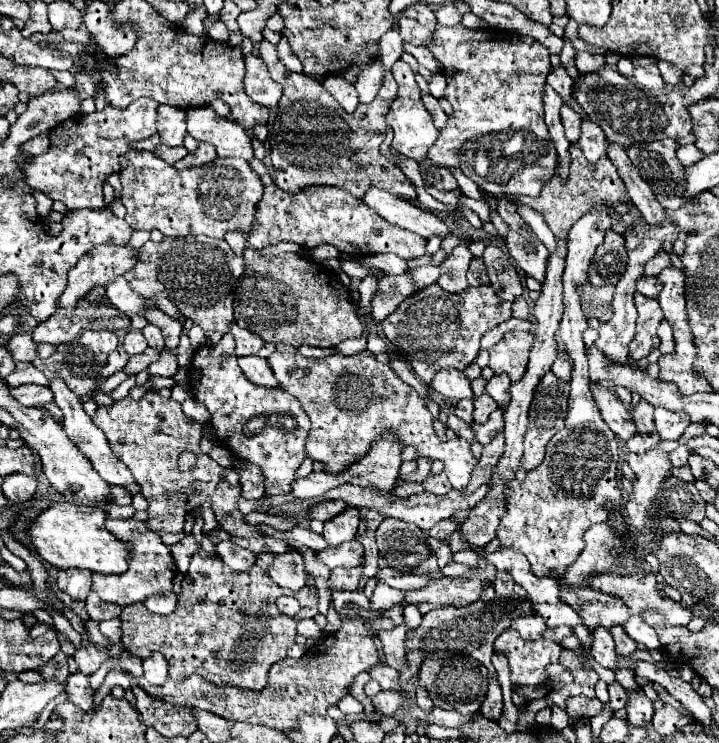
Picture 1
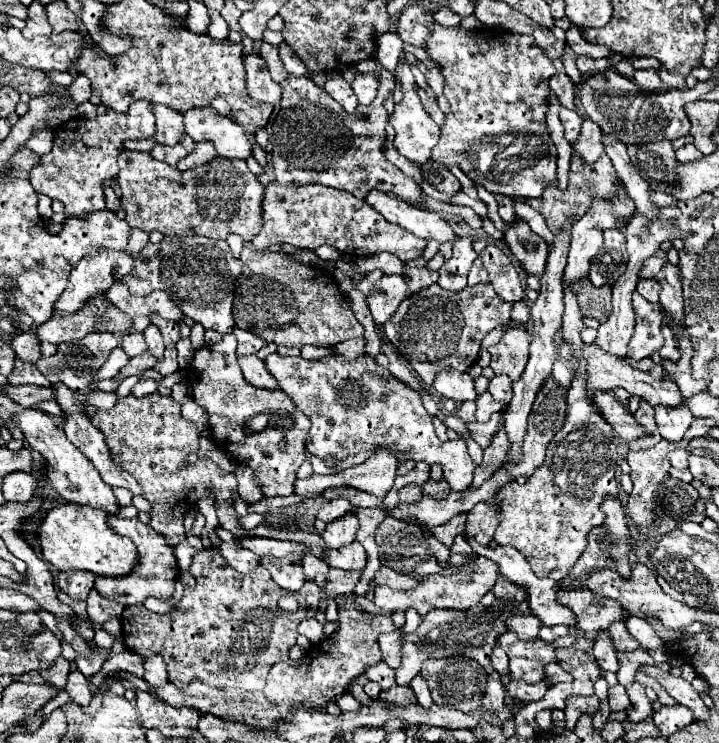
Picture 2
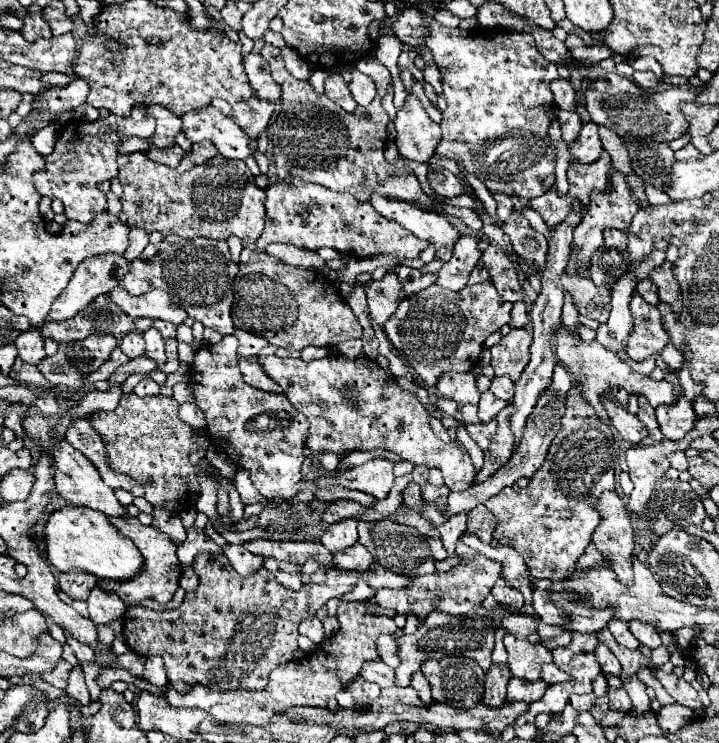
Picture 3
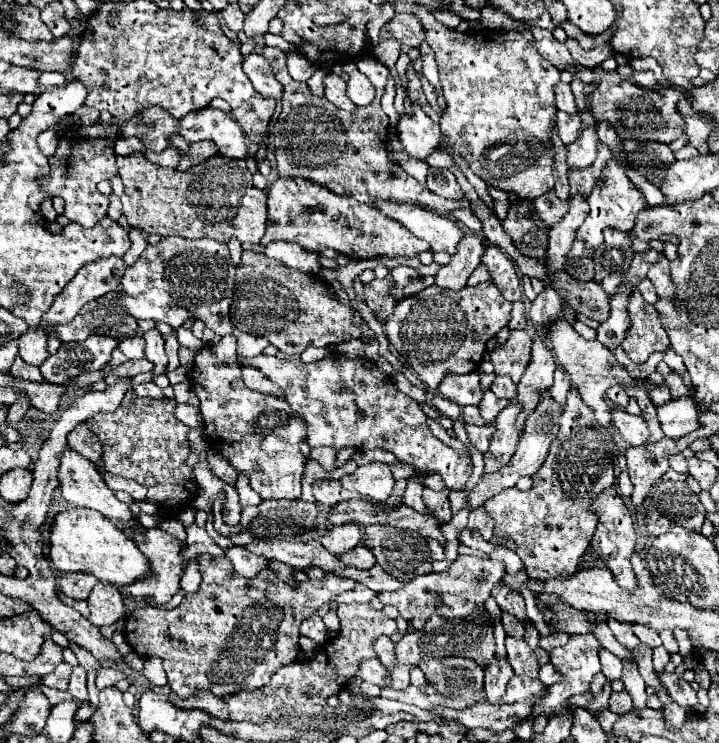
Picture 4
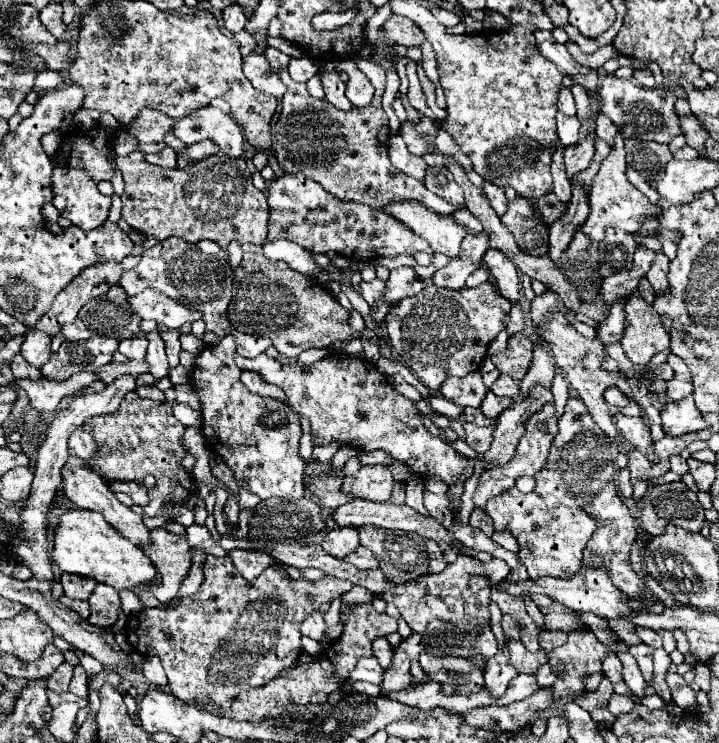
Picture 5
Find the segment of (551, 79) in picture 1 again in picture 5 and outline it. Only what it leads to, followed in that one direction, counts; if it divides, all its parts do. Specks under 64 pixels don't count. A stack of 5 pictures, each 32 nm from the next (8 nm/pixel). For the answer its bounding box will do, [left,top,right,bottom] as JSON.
[558,88,576,116]

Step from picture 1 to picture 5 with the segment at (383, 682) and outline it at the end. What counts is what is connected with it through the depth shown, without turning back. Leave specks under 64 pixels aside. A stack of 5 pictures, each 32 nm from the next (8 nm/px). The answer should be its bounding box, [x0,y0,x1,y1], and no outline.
[348,658,382,684]

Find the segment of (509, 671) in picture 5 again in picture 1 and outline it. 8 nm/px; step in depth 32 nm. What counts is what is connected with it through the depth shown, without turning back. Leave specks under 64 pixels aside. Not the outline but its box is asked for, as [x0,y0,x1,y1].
[480,678,502,720]

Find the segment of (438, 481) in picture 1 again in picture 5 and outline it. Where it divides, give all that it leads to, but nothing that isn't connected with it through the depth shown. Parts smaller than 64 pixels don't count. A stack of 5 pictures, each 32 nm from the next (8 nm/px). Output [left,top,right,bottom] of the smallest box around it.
[424,492,454,528]

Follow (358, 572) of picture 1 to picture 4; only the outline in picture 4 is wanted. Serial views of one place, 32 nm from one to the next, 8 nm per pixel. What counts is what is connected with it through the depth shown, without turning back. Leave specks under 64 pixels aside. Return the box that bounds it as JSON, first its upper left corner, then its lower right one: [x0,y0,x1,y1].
[126,556,354,696]

